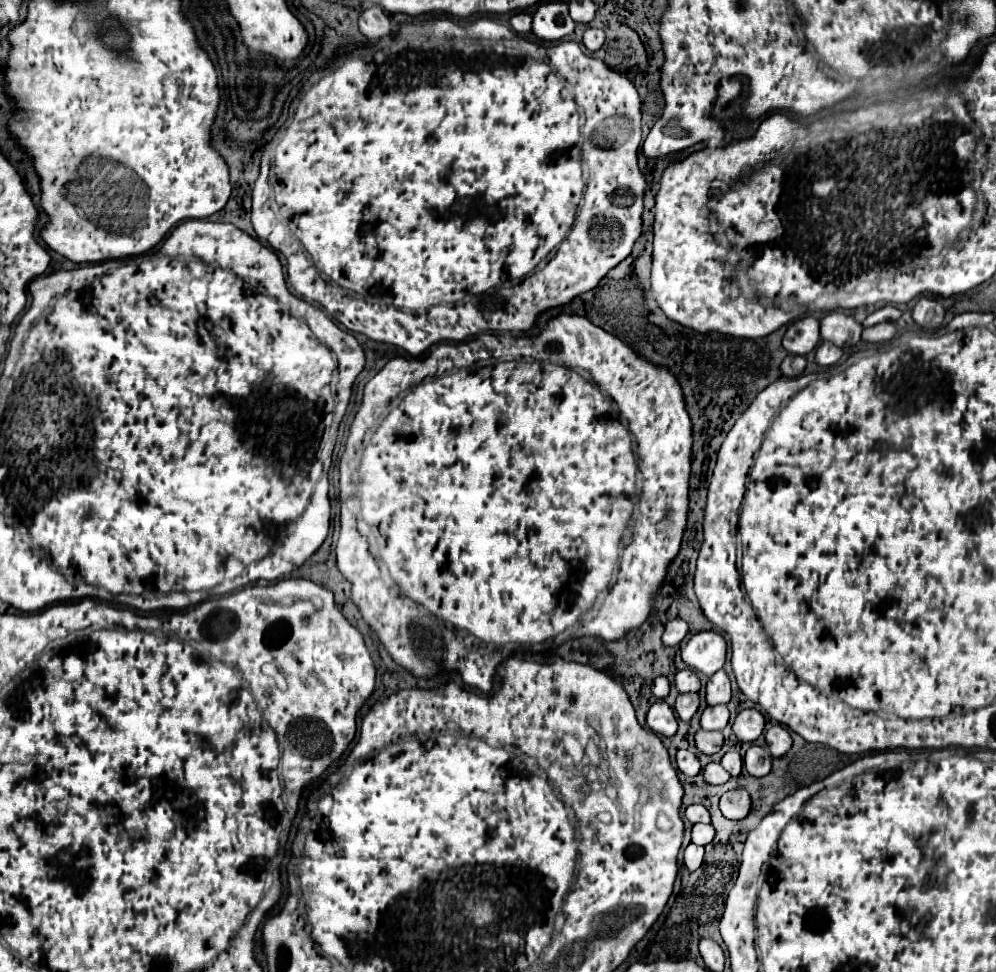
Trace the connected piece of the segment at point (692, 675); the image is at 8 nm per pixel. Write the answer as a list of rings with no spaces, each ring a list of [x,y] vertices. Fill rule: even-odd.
[[[686,668],[676,674],[676,688],[678,692],[698,692],[700,690],[700,678],[694,670]]]

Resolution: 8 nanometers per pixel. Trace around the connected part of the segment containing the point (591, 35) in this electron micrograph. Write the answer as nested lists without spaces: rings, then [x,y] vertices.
[[[588,28],[584,32],[584,46],[590,50],[590,52],[596,52],[606,40],[606,32],[600,30],[600,28]]]

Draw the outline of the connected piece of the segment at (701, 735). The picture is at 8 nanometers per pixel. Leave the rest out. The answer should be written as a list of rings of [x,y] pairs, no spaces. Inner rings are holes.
[[[698,730],[696,732],[696,748],[704,754],[716,754],[724,744],[722,732],[708,732],[708,730]]]

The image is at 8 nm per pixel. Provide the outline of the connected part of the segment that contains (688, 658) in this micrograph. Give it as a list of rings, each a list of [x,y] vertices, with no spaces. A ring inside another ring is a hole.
[[[698,632],[682,648],[682,660],[690,668],[712,676],[724,666],[726,660],[726,640],[718,632]]]

